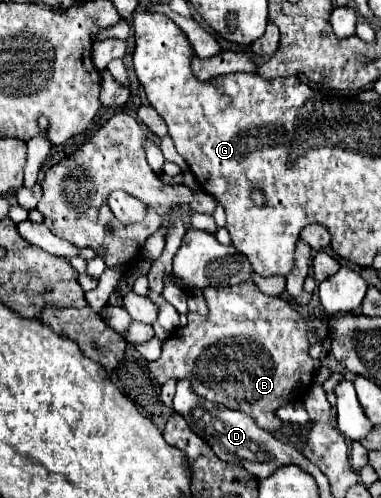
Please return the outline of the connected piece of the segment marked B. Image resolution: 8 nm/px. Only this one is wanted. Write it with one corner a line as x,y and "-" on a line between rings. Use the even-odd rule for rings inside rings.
246,282
246,284
240,284
240,286
234,286
234,288
208,288
204,290
204,298
208,302
208,308
210,308
210,318
202,318
200,314
188,314
188,324
184,328
178,328
176,332
172,332
172,336
162,344
162,356
154,362
148,362
148,372
156,378
156,382
162,386
166,380
174,378
174,380
190,380
192,384
192,392
198,394
200,398
208,398
210,402
218,402
230,410
238,410
238,412
244,412
248,416
254,418
254,422
262,428
262,430
268,430
268,432
276,432
282,428
282,422
276,418
274,410
280,408
280,406
286,406
290,400
298,400
302,396
308,394
308,388
312,386
312,378
314,378
314,372
316,372
316,366
320,366
318,360
310,358
308,354
308,326
306,326
306,320
300,318
286,300
278,298
278,296
266,296
262,294
254,282

